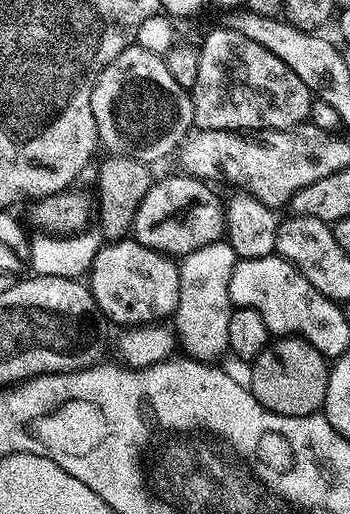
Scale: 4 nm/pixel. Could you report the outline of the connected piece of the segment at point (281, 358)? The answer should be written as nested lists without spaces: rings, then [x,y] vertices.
[[[278,336],[264,348],[264,352],[260,352],[260,356],[256,356],[253,362],[249,363],[248,389],[256,396],[259,404],[268,408],[268,412],[276,412],[280,416],[296,416],[297,418],[317,414],[326,404],[330,367],[331,363],[308,340],[304,340],[300,336]]]

